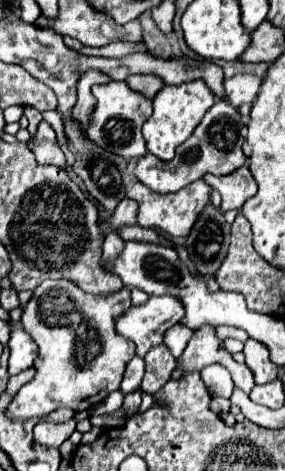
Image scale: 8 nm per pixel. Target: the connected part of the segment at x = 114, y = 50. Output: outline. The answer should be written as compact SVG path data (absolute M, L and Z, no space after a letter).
M65 37L65 45L83 53L83 55L101 55L101 57L123 57L123 55L147 51L145 43L109 43L103 47L89 47L89 45L83 45L71 37Z

